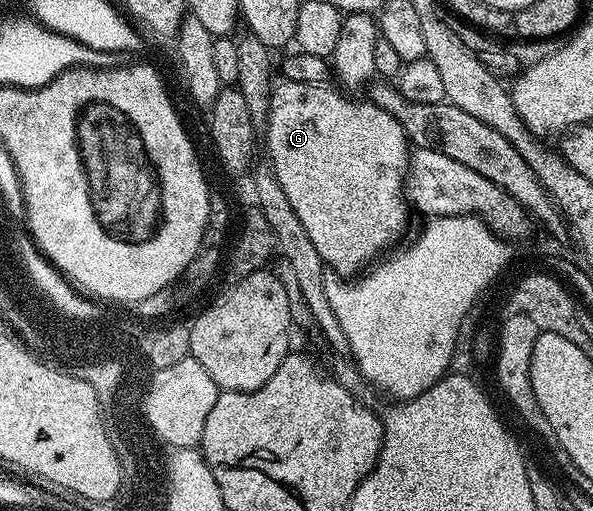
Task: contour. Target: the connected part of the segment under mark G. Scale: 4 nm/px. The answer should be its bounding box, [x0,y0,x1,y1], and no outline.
[265,81,411,276]

